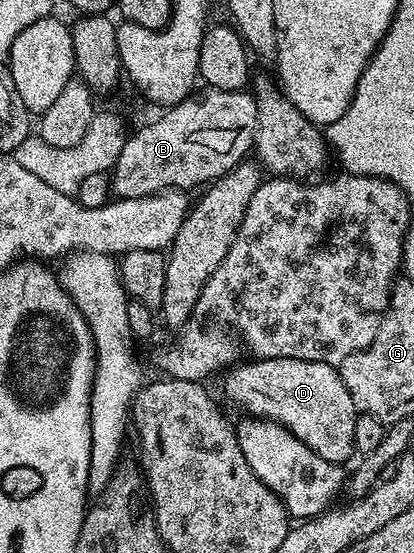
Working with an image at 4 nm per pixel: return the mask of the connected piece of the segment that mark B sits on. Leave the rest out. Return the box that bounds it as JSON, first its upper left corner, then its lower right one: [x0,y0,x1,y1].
[110,87,256,199]

